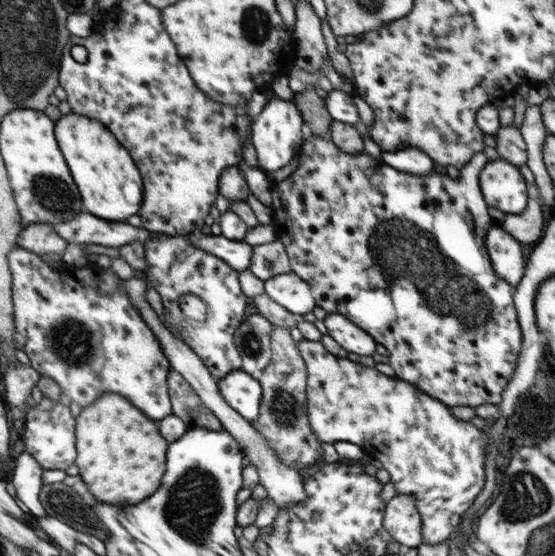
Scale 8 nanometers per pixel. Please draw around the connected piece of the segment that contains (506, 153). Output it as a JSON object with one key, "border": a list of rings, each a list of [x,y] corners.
{"border":[[[513,125],[500,126],[494,137],[500,159],[507,160],[516,166],[526,163],[528,151],[519,128],[515,128]]]}

